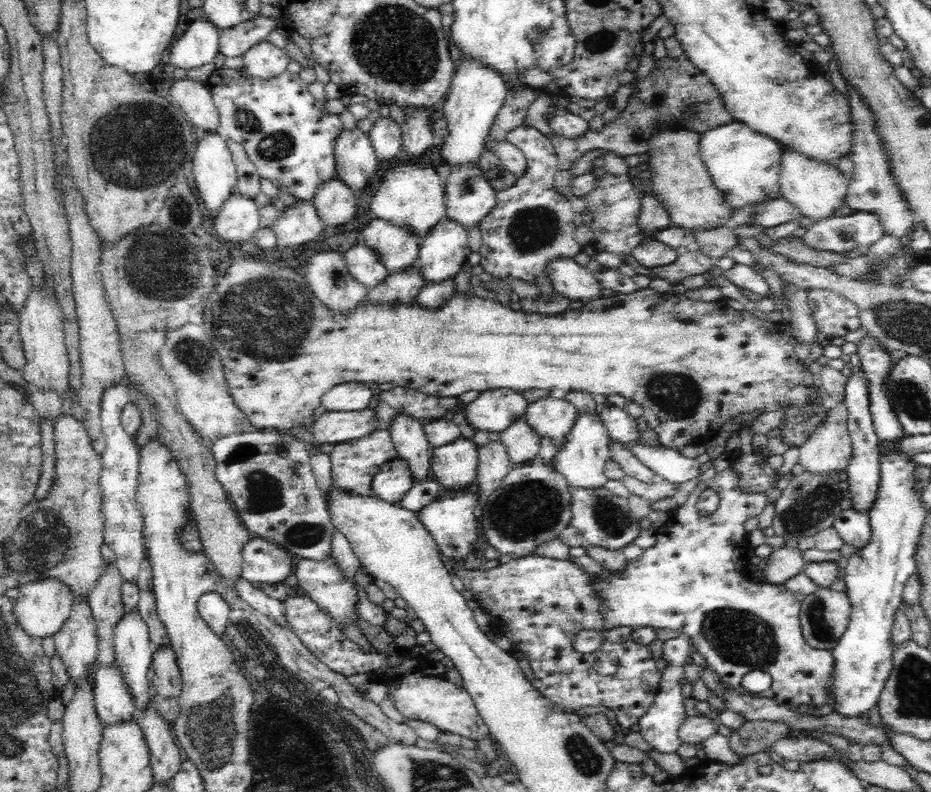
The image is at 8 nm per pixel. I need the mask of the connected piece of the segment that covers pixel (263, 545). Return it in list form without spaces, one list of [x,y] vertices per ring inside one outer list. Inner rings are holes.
[[[252,536],[243,546],[241,557],[242,578],[251,583],[266,582],[268,585],[274,585],[293,578],[293,556],[276,543]]]

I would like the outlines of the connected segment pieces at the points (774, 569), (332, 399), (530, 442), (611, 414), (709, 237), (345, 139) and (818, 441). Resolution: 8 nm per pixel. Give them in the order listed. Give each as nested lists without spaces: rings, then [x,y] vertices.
[[[779,547],[770,554],[767,565],[760,572],[768,583],[783,585],[788,579],[800,574],[806,566],[806,559],[800,548]]]
[[[343,382],[324,393],[321,404],[326,411],[359,411],[368,408],[372,396],[372,389],[366,383]]]
[[[525,417],[515,420],[500,433],[500,441],[508,449],[511,466],[522,465],[538,455],[540,439],[538,433],[528,425]]]
[[[598,402],[598,415],[608,429],[611,440],[620,441],[626,446],[632,446],[639,442],[639,431],[636,427],[636,421],[630,417],[630,414],[612,404],[602,406]]]
[[[728,226],[714,229],[694,231],[697,244],[700,246],[700,253],[710,259],[717,261],[727,256],[738,244],[739,240],[732,229]]]
[[[358,127],[353,130],[344,129],[339,134],[335,142],[335,161],[338,180],[342,181],[342,184],[348,185],[348,188],[354,191],[368,186],[369,180],[374,178],[377,171],[381,168],[370,137]]]
[[[840,401],[829,408],[823,424],[799,446],[798,463],[804,471],[820,475],[845,471],[852,458],[852,449],[848,407],[845,401]]]

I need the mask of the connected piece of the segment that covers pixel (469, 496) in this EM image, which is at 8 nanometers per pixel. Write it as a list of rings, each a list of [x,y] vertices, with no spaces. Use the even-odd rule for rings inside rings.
[[[476,484],[458,490],[441,488],[436,501],[427,504],[417,514],[424,528],[434,537],[437,548],[442,552],[442,560],[462,560],[474,552],[474,542],[478,538],[478,519],[474,516],[477,497]]]

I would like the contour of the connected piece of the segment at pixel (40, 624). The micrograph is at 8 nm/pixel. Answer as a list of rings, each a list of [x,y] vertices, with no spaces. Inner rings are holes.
[[[44,577],[41,580],[20,584],[18,587],[19,595],[15,598],[13,612],[20,628],[30,637],[43,639],[46,636],[54,636],[71,613],[73,596],[68,586],[60,584],[56,577]]]

